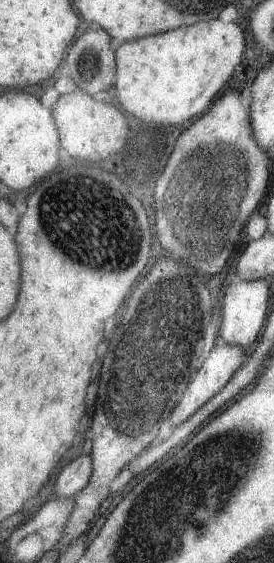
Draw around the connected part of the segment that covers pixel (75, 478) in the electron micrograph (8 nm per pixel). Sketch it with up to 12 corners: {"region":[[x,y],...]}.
{"region":[[92,452],[73,456],[58,472],[53,492],[74,497],[91,480]]}

